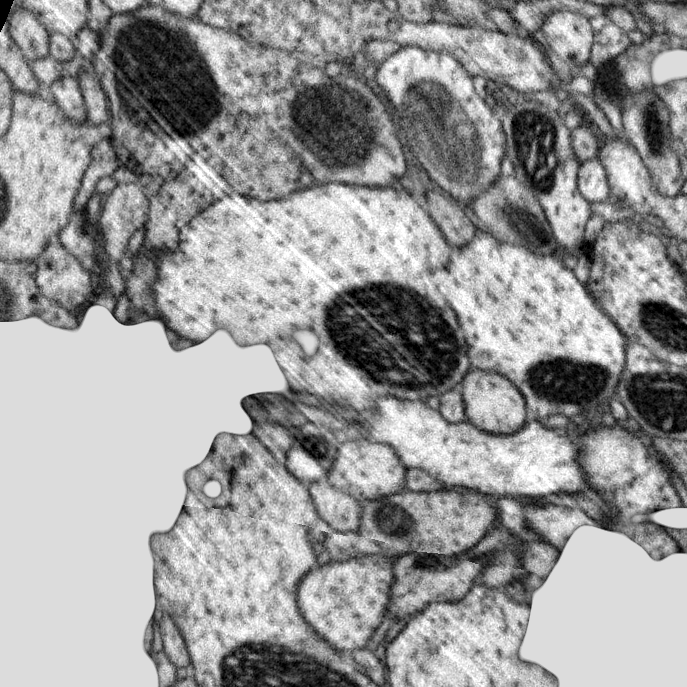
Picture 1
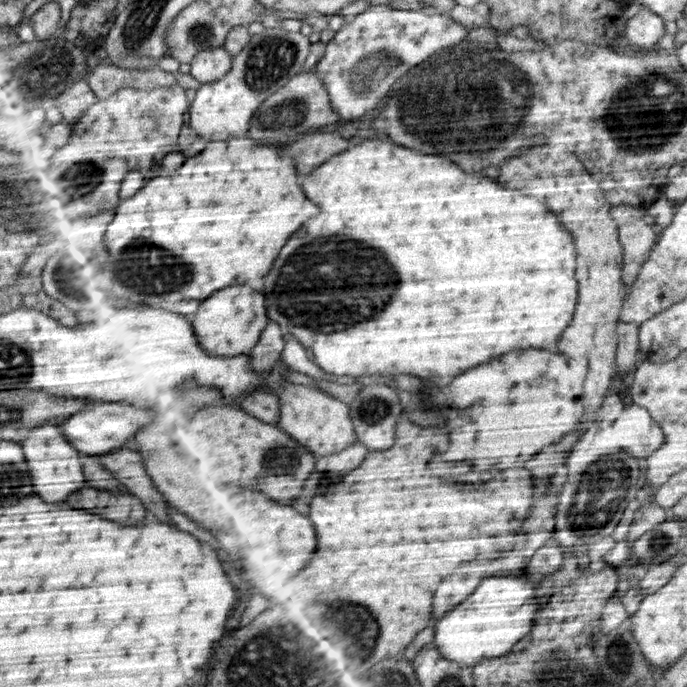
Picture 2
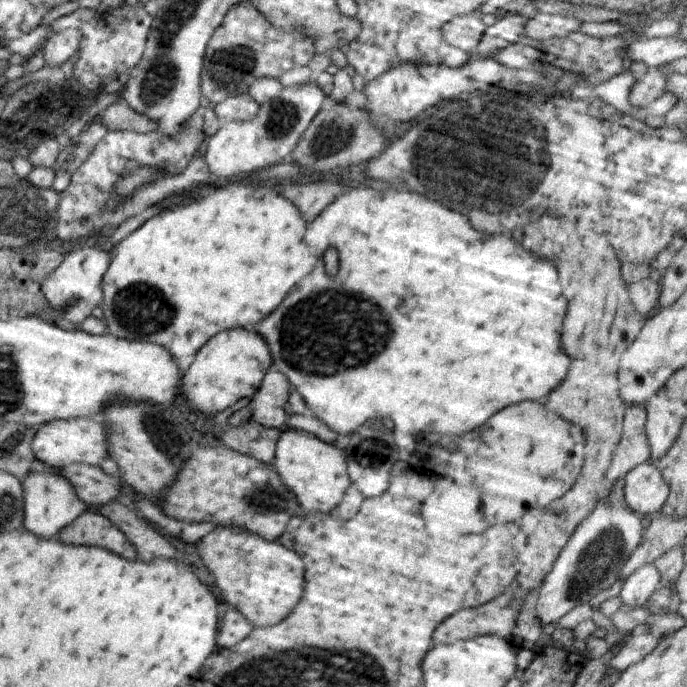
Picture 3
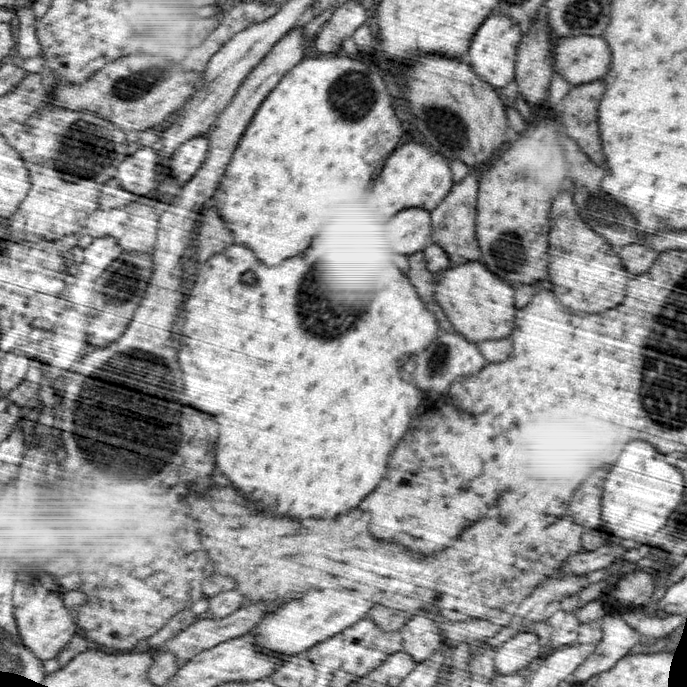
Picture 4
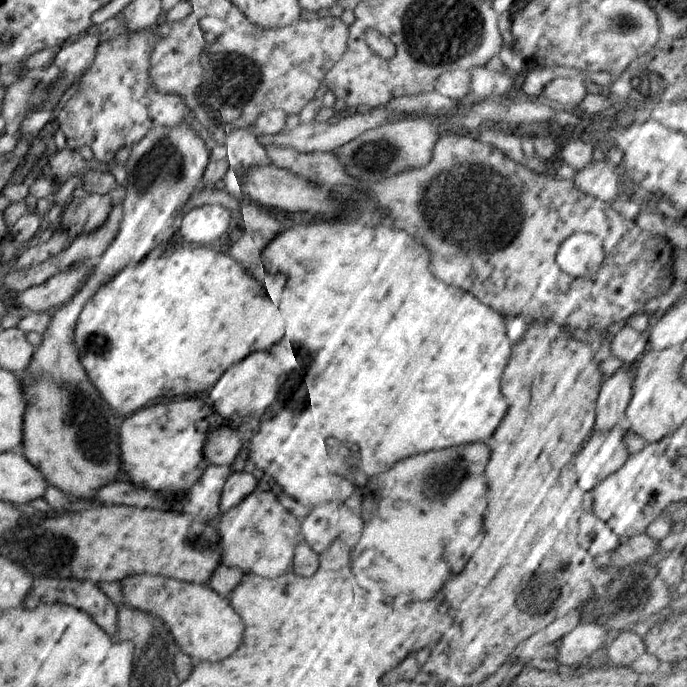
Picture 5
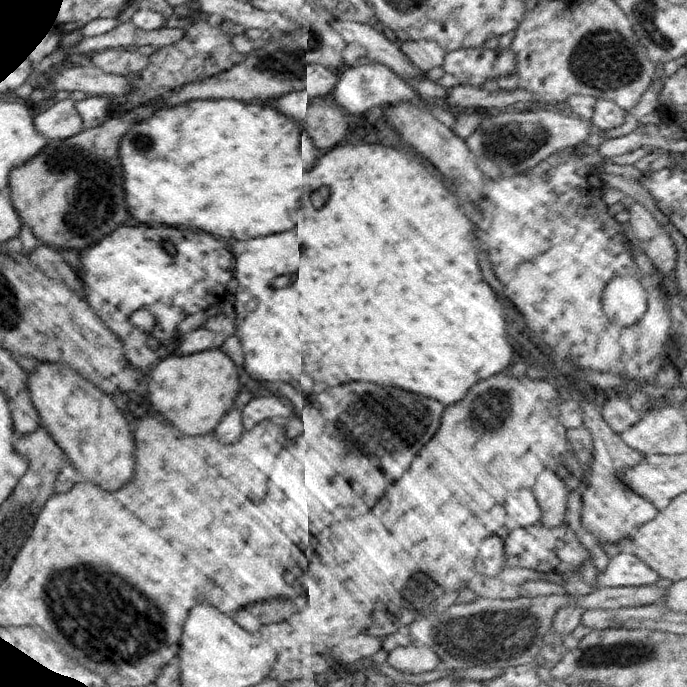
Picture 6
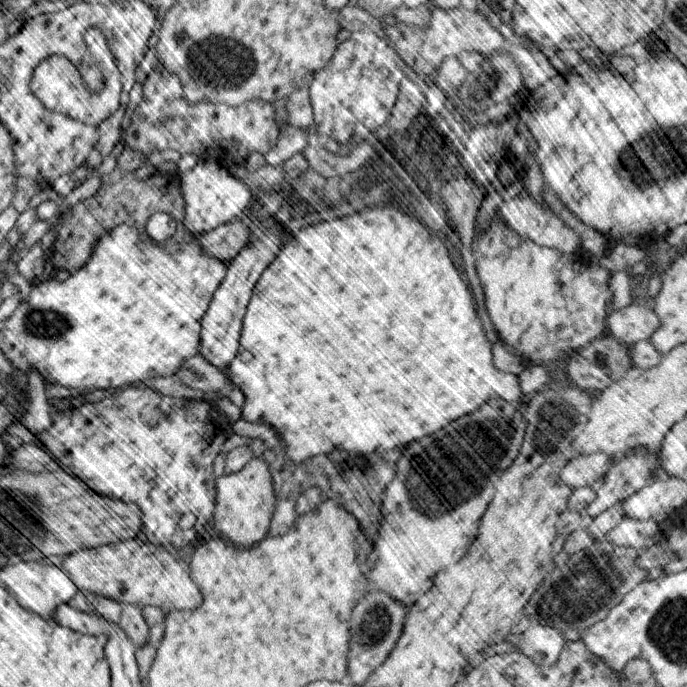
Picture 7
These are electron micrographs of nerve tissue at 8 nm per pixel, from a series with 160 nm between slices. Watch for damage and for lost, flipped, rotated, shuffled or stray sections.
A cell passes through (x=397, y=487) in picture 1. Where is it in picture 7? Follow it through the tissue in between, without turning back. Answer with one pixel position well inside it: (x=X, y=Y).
(x=244, y=506)

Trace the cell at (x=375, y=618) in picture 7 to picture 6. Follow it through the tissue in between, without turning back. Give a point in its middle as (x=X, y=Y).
(x=252, y=620)

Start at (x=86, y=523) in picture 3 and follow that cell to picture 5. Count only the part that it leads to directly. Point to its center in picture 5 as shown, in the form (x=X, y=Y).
(x=88, y=597)

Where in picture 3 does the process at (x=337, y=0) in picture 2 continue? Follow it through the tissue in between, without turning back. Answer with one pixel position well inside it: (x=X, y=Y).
(x=315, y=12)

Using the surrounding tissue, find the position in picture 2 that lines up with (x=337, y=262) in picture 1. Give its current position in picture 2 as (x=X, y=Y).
(x=428, y=229)

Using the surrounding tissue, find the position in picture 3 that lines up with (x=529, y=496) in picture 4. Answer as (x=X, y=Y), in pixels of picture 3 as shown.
(x=477, y=566)

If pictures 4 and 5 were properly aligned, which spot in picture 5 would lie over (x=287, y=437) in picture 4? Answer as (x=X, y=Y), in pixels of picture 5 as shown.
(x=450, y=359)

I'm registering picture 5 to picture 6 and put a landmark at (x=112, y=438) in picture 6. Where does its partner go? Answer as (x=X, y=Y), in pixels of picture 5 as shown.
(x=190, y=609)

